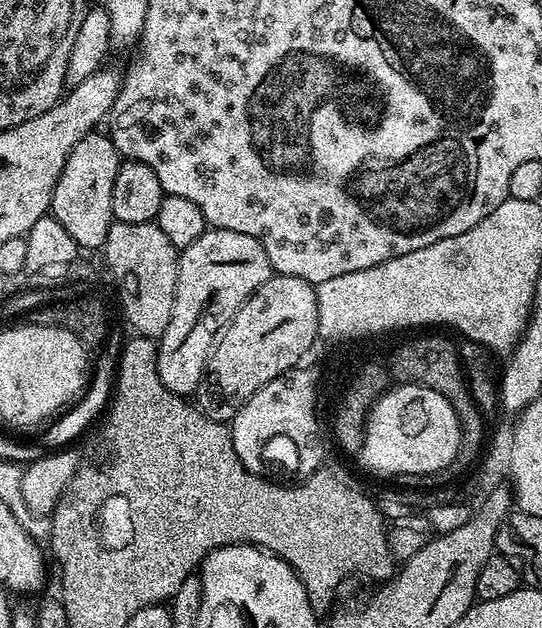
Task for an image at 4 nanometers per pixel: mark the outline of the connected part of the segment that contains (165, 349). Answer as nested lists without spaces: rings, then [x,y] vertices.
[[[209,227],[200,235],[198,242],[180,252],[174,314],[170,314],[170,326],[166,326],[156,346],[158,378],[162,378],[162,386],[166,386],[166,390],[185,398],[195,393],[200,380],[206,375],[206,365],[220,333],[234,318],[236,311],[255,294],[258,286],[262,286],[272,275],[270,258],[266,258],[262,242],[258,242],[258,238],[250,238],[250,234]]]

